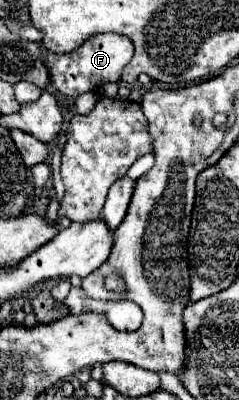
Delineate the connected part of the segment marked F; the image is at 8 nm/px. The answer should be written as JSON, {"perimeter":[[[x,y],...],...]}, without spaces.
{"perimeter":[[[96,34],[88,38],[80,48],[76,48],[72,54],[46,54],[46,66],[50,72],[50,78],[54,86],[64,94],[66,98],[76,98],[88,90],[96,90],[98,86],[104,86],[106,82],[118,82],[122,68],[132,60],[134,46],[132,40],[120,34]]]}

